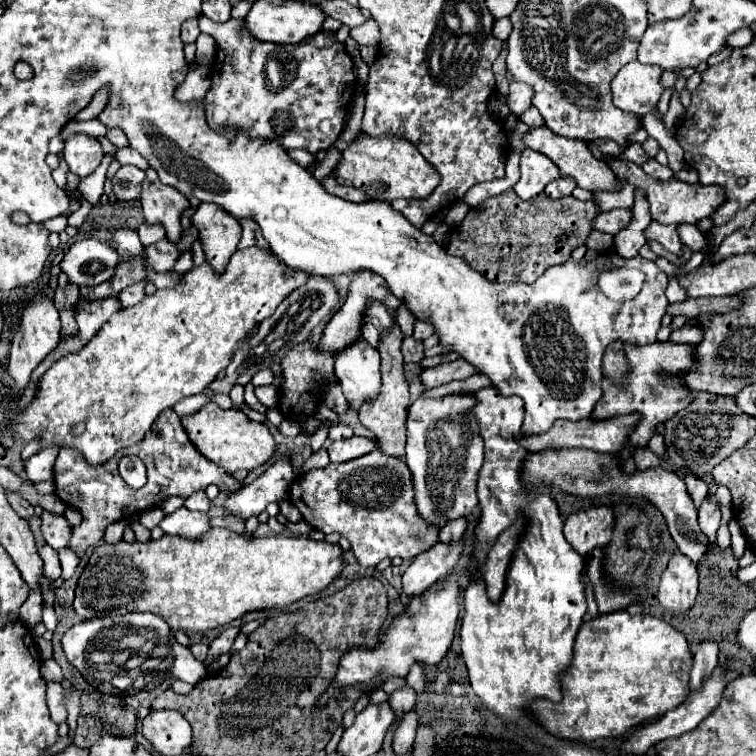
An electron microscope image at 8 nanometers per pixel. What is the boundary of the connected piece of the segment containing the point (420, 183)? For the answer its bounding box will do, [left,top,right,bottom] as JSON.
[337,135,439,201]

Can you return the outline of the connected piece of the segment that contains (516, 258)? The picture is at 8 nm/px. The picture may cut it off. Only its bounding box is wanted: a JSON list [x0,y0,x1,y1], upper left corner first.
[447,189,599,283]

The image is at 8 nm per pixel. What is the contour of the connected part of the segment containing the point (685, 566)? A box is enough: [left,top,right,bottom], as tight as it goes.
[659,553,697,611]

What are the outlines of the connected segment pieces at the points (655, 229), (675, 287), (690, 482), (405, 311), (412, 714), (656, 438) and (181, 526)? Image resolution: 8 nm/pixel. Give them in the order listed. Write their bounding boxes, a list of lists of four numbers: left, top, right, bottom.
[[645,221,685,257],[667,277,687,303],[685,475,709,507],[395,303,415,335],[393,709,417,755],[648,431,665,459],[159,507,209,537]]

